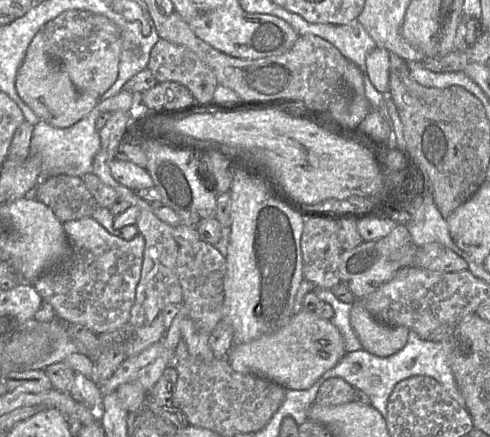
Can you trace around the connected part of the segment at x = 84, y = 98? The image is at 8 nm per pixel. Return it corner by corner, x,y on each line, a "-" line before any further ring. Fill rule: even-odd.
39,31
29,44
16,76
16,91
39,120
56,128
67,128
81,120
99,102
90,94
80,93
67,73
52,60
45,36

